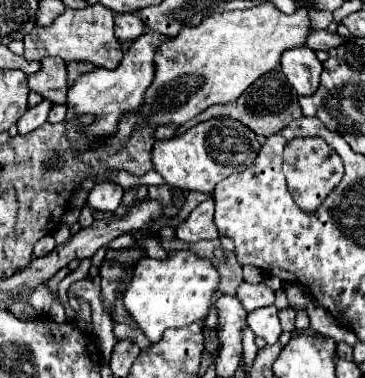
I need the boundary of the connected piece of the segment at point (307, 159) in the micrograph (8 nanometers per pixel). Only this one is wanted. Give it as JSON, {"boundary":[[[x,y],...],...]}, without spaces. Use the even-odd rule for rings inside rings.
{"boundary":[[[298,138],[284,148],[284,174],[286,174],[288,190],[298,202],[298,206],[302,206],[302,210],[306,212],[314,212],[318,204],[322,204],[326,192],[332,192],[338,180],[342,180],[342,172],[344,168],[340,156],[334,150],[330,150],[330,146],[324,140]]]}

